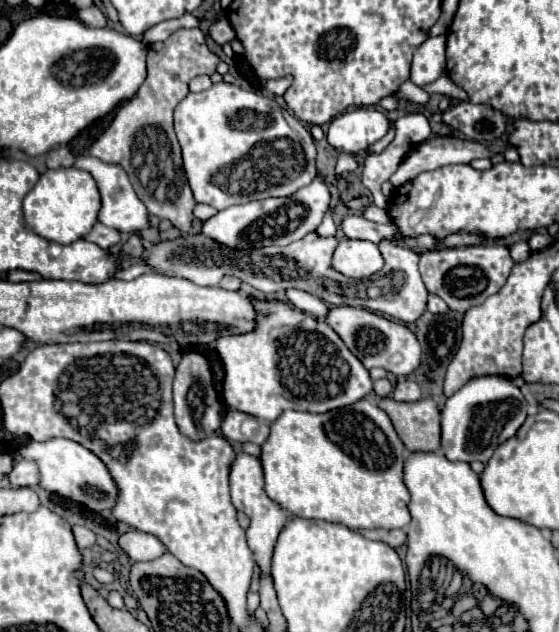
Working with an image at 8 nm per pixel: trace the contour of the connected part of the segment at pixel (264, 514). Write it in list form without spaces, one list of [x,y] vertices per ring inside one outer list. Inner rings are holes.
[[[237,452],[231,468],[229,468],[229,484],[231,484],[231,500],[237,510],[243,510],[251,518],[251,526],[247,528],[247,544],[255,556],[255,562],[263,572],[271,568],[271,556],[277,542],[279,532],[287,524],[287,512],[279,508],[263,490],[263,468],[257,456]]]

